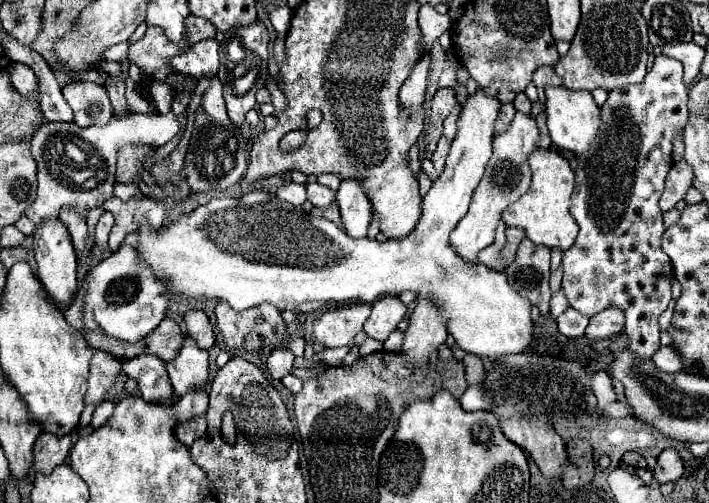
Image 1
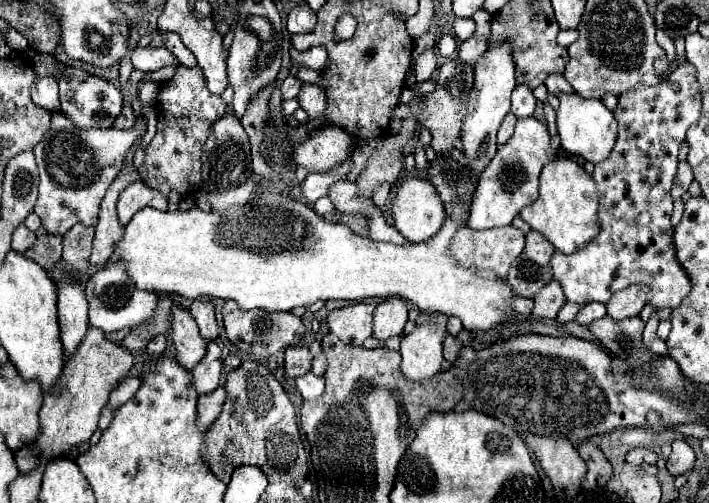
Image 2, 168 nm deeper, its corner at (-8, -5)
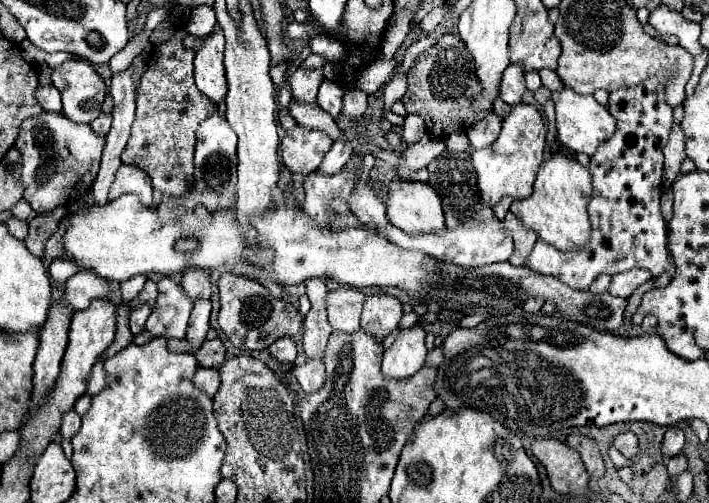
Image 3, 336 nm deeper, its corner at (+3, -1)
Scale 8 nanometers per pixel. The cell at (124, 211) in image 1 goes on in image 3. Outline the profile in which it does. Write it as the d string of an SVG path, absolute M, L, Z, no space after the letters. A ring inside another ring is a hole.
M123 164L117 174L115 174L115 180L109 188L109 200L117 200L119 196L123 194L137 194L141 204L145 206L151 206L151 196L153 196L153 188L151 188L151 180L149 176L145 176L145 172L141 172L139 168L133 168L133 166L127 166Z

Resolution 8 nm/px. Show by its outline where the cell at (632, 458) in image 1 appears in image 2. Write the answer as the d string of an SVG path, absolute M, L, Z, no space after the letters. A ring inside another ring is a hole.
M632 448L626 454L628 464L656 464L656 460L658 460L658 456L648 448Z

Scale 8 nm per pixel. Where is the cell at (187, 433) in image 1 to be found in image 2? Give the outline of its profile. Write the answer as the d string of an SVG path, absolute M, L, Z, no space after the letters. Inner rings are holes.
M218 386L216 392L210 392L210 394L204 394L198 398L198 426L202 430L208 430L214 424L214 420L218 418L220 410L222 410L224 400L226 400L224 386Z

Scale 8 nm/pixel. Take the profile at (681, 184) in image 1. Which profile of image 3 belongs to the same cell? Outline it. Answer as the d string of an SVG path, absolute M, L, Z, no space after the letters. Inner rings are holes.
M673 126L671 138L669 138L667 148L663 150L663 154L665 154L665 172L663 172L663 174L665 174L665 180L667 180L667 182L675 182L677 176L679 176L681 162L687 158L681 126Z

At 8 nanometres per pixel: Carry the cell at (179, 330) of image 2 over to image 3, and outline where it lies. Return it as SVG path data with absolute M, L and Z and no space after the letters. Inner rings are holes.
M169 276L159 280L157 288L159 288L157 304L147 320L145 330L151 336L165 336L165 338L183 340L193 304L185 296L185 292L181 292L181 286L175 284Z

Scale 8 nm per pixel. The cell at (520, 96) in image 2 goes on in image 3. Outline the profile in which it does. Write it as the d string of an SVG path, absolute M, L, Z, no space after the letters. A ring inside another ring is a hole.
M511 64L501 80L501 100L509 106L515 106L521 102L521 96L525 94L525 80L523 80L523 68L519 64Z

